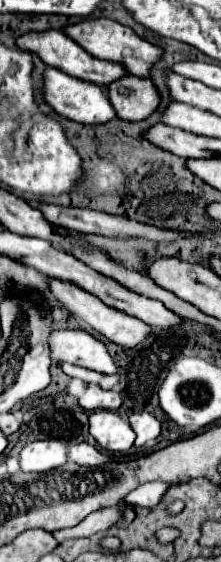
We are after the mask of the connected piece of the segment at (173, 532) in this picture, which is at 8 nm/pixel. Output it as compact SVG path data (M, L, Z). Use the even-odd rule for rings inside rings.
M163 527L155 533L155 537L157 537L159 543L171 543L179 537L179 529L177 527Z

